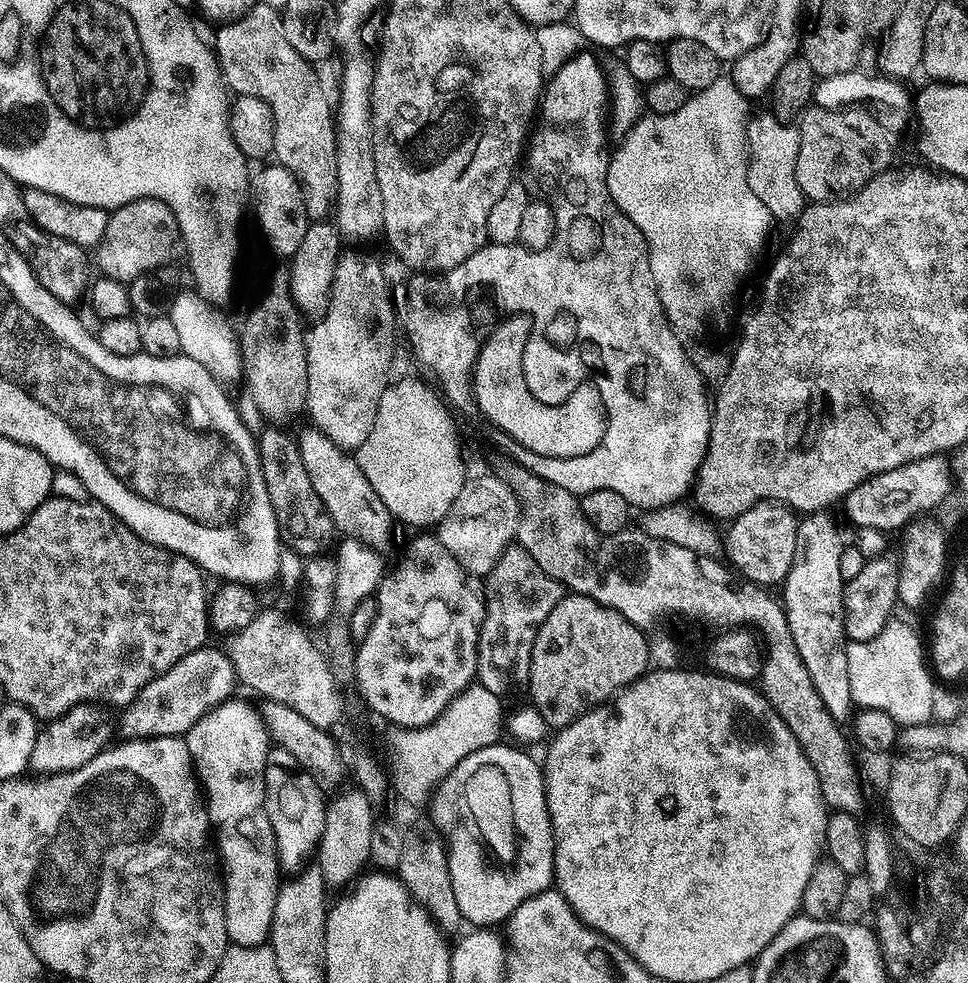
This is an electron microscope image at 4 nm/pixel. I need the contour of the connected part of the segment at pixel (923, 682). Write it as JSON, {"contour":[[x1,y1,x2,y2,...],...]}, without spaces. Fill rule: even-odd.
{"contour":[[893,618,883,630,866,642,851,641,845,647,846,670,850,674,853,705,882,710,897,725,927,724,932,716,933,673,926,663,926,652,920,649,920,636,899,618]]}

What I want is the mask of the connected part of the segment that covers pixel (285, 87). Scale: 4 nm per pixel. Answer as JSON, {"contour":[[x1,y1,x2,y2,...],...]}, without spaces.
{"contour":[[257,2,252,9,241,18,241,20,233,20,227,24,221,24,215,29,216,44,214,43,214,51,216,59,220,62,220,72,224,76,225,85,233,93,243,94,245,96,257,96,262,98,270,106,272,117,274,118,274,146,272,147,272,156,275,163,281,164,286,170,290,170,290,174,294,174,294,178,300,183,300,189,304,195,304,205,306,206,306,214,309,221,327,221,333,215,334,205,336,203,336,191,338,190,338,165,335,162,336,158,336,121,334,119,334,108,330,103,328,105,328,96,324,93,324,88,320,85,320,80,316,77,316,72,309,61,302,58,302,54,298,54,298,50,294,50,294,46,290,46,290,42,286,42,286,34,284,33,284,21,281,13,276,12,270,5,264,2]]}

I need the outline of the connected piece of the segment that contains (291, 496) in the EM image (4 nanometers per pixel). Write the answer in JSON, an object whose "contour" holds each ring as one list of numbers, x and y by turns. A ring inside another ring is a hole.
{"contour":[[268,426,254,440,262,478,266,482,266,494,270,494,270,506,274,506,274,518,280,527,281,541,287,547,289,544,300,558,312,558,323,553,320,552,323,548,333,547,332,536,337,535,336,524,330,518,322,498,318,498,314,482,310,482,310,474,306,474,306,466,302,466,299,443,278,428,281,427]]}

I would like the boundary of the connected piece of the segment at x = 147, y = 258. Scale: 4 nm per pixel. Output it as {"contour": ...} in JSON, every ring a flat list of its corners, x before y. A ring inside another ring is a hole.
{"contour":[[142,198,121,208,111,209,106,222,106,234,94,249,94,264,111,280,130,282,148,272,164,270,182,248,180,227,170,210,161,200],[96,255,96,256,95,256]]}

